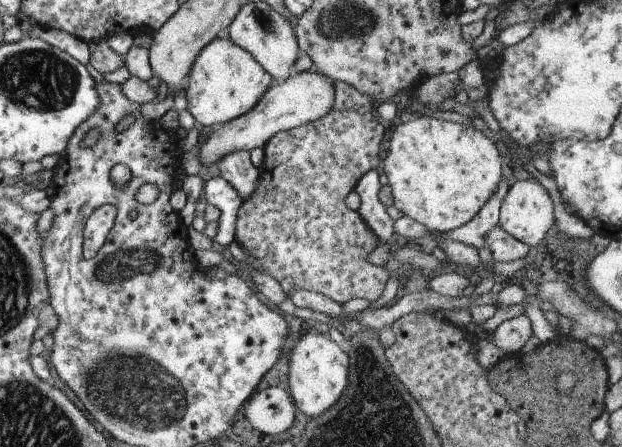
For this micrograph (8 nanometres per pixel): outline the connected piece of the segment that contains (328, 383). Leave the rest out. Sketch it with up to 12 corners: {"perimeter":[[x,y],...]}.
{"perimeter":[[321,331],[288,361],[293,403],[314,419],[342,397],[348,356]]}

